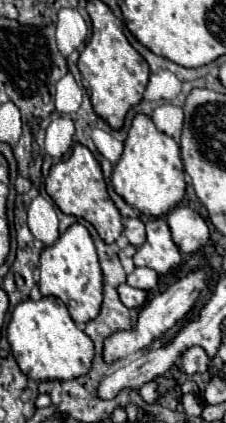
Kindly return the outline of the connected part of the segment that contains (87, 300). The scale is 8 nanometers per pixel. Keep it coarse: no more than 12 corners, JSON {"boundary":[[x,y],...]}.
{"boundary":[[73,223],[39,261],[39,291],[77,325],[99,315],[93,239]]}

